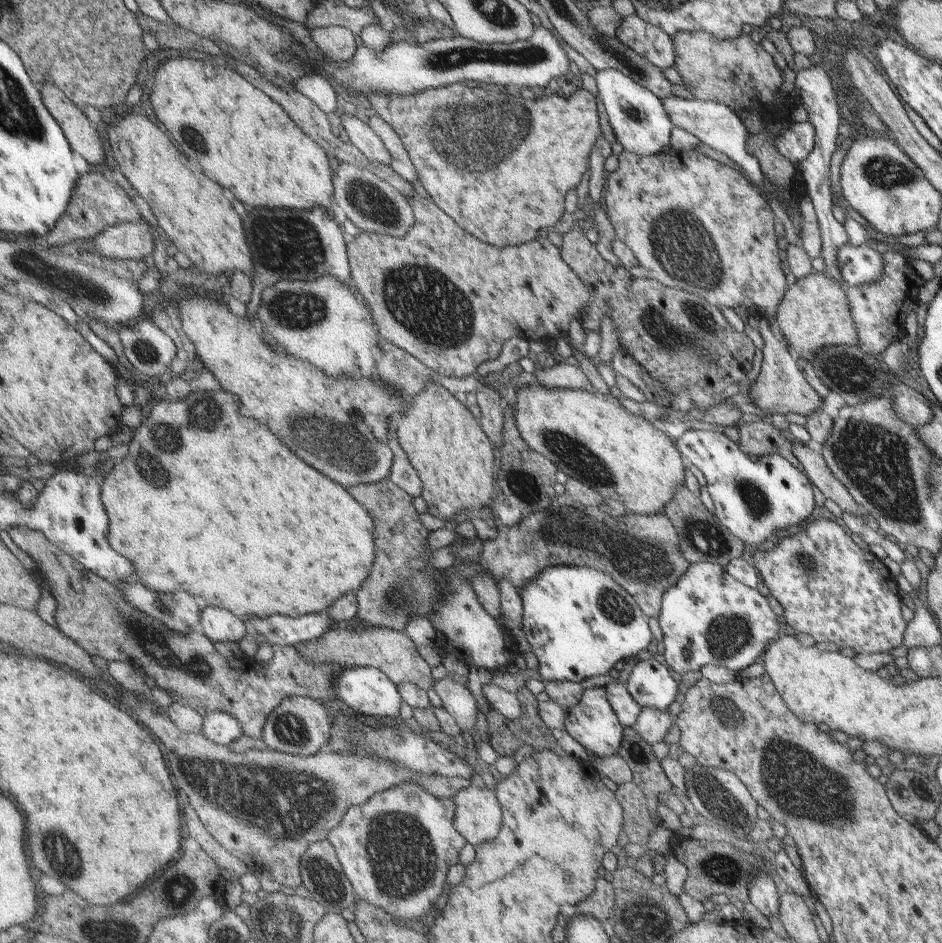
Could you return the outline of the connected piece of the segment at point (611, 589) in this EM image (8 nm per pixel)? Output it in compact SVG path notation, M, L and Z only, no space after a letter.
M551 565L551 568L546 568L541 574L535 578L527 581L518 590L522 602L522 630L525 634L525 638L532 648L533 654L537 658L537 670L541 675L543 682L545 681L564 681L571 683L579 683L585 678L591 678L591 676L603 676L607 674L613 664L617 660L623 660L623 658L629 658L629 656L635 656L637 652L645 650L647 644L651 642L651 632L647 628L647 620L645 620L645 614L642 609L638 607L637 601L626 591L625 588L619 582L615 581L613 577L603 570L595 569L593 566L586 565Z

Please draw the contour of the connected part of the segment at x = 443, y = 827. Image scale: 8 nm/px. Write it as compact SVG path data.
M402 783L397 787L391 787L380 793L376 793L371 796L365 804L355 805L346 812L341 824L335 827L329 834L329 840L337 851L339 860L341 861L343 870L348 876L348 879L352 882L359 899L365 899L373 906L382 908L385 912L388 912L394 920L397 918L405 918L405 920L421 920L423 917L421 914L431 911L429 906L433 905L433 902L437 901L437 896L443 892L443 886L445 886L445 872L451 864L457 864L459 862L459 850L463 848L466 840L453 828L453 815L454 815L454 802L452 799L435 799L431 797L429 793L425 793L424 789L421 789L415 783Z

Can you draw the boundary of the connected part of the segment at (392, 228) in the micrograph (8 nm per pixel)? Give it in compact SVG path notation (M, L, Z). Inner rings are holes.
M341 161L334 174L333 208L341 217L347 217L360 231L378 235L402 237L413 224L413 208L405 197L387 182L367 169Z

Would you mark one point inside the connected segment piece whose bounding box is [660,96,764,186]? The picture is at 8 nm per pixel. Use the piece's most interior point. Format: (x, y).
(714, 125)

